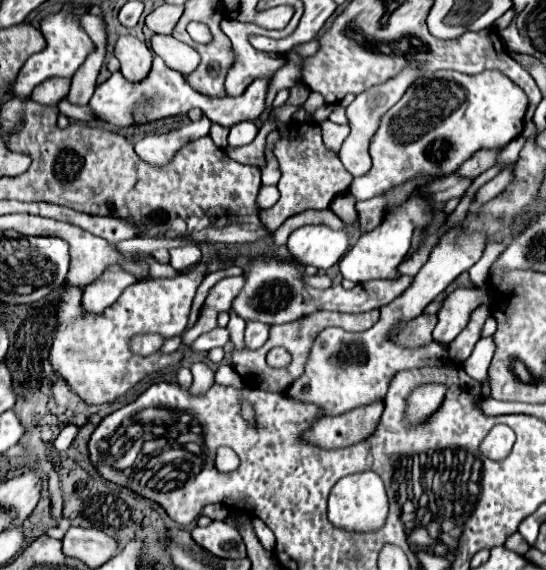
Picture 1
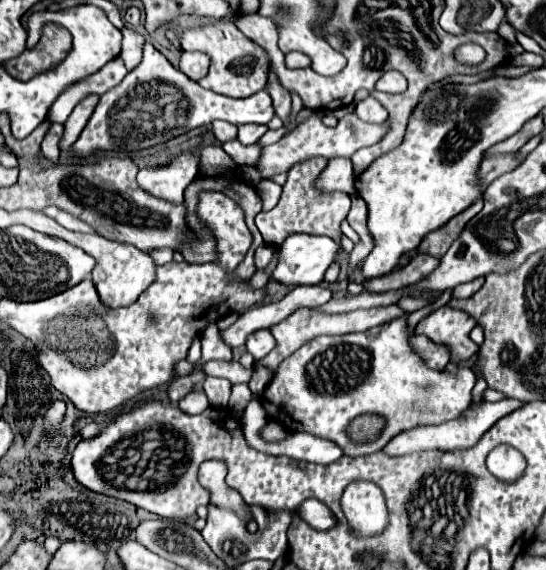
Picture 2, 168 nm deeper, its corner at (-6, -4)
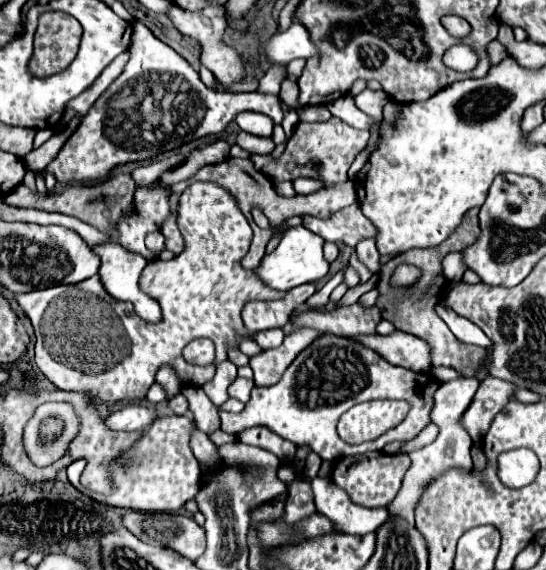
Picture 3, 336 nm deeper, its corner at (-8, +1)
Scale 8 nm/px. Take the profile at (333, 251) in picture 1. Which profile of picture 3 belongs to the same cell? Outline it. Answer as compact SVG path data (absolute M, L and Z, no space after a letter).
M292 227L284 231L278 247L270 255L264 255L256 273L268 287L278 289L278 291L288 291L304 283L314 283L328 273L328 263L322 255L322 247L324 247L322 237L310 233L306 227Z

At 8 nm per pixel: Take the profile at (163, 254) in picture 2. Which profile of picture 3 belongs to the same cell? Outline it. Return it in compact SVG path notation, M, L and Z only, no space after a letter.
M152 233L146 237L146 247L152 251L152 253L160 253L164 249L164 237L162 233Z

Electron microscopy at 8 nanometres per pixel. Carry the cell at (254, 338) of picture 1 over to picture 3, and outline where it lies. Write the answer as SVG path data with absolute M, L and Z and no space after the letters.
M268 329L268 331L260 331L254 335L254 341L260 345L260 349L272 349L282 345L284 341L284 333L280 329Z

